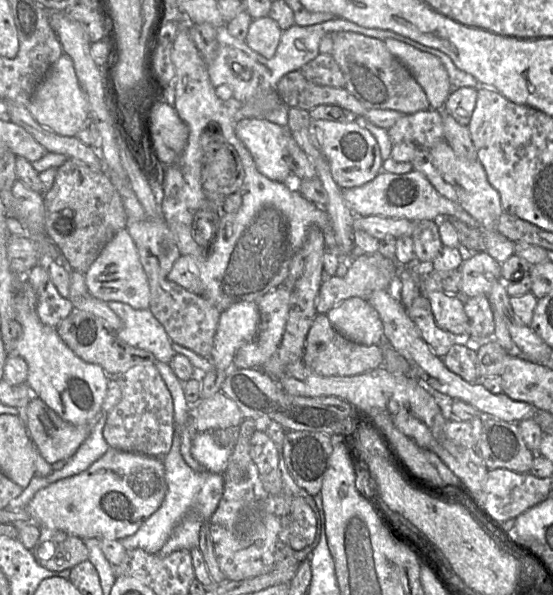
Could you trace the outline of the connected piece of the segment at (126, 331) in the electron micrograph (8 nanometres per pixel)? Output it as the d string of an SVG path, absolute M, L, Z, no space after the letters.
M109 301L107 305L121 319L123 326L116 332L127 344L149 351L159 362L168 364L176 355L172 341L163 325L154 317L150 309L134 309L118 301Z

